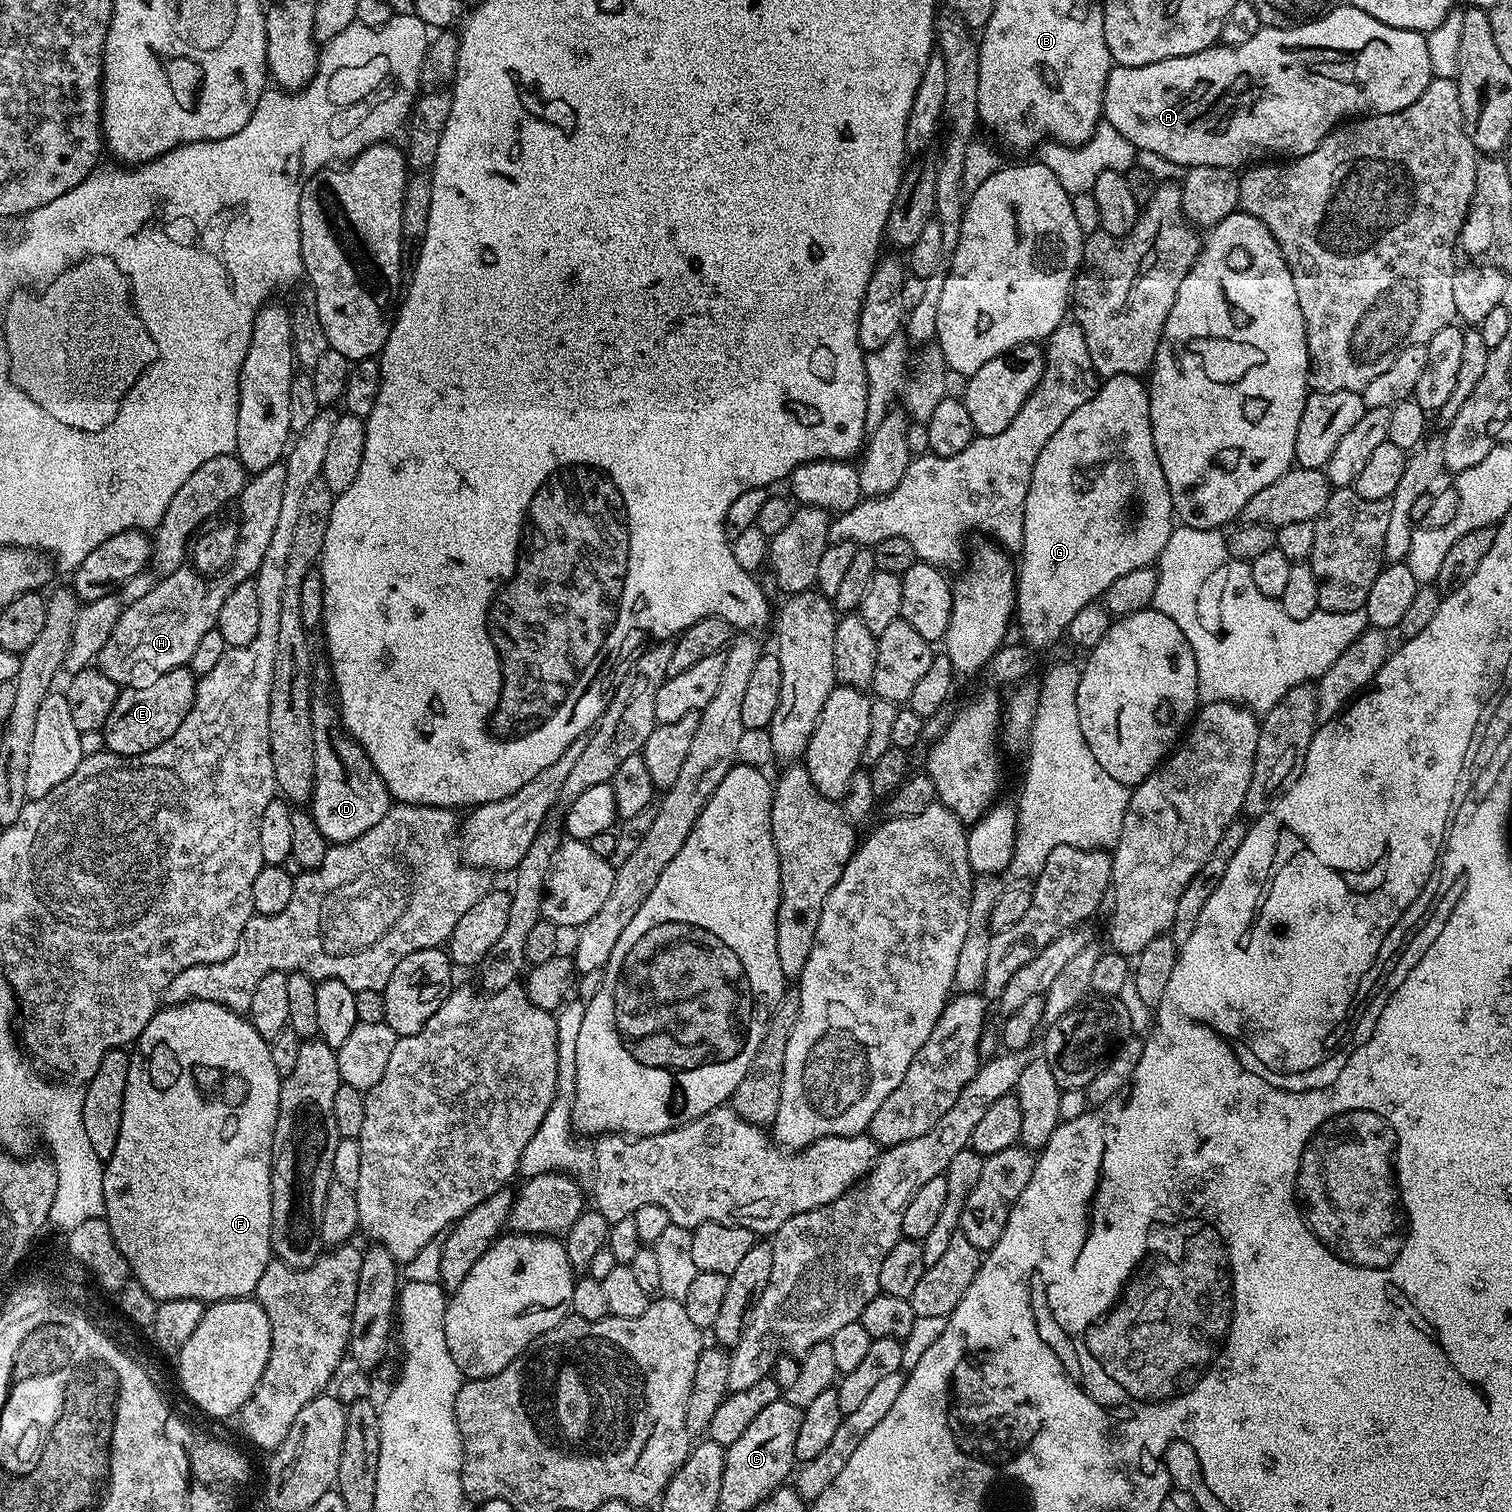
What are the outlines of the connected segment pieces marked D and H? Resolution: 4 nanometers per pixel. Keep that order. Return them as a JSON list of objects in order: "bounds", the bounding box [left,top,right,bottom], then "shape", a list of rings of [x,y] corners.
[{"bounds":[310,667,394,845],"shape":[[[317,667],[312,686],[312,729],[314,730],[314,774],[316,789],[312,795],[310,811],[318,830],[329,845],[345,844],[378,826],[394,801],[388,795],[386,782],[374,770],[370,758],[358,741],[344,731],[340,710],[330,691],[330,672]]]},{"bounds":[98,462,286,686],"shape":[[[279,462],[266,467],[266,470],[255,473],[245,483],[238,497],[238,507],[244,511],[244,540],[240,544],[240,560],[236,560],[236,572],[228,580],[220,580],[220,584],[206,586],[195,586],[192,600],[188,597],[190,585],[182,578],[182,574],[175,572],[169,576],[157,579],[156,585],[150,594],[143,597],[133,604],[127,605],[121,611],[118,622],[106,638],[106,644],[102,646],[98,657],[98,667],[106,678],[110,678],[118,686],[128,686],[133,683],[132,671],[135,668],[153,668],[153,673],[163,674],[188,666],[191,662],[191,655],[198,647],[198,642],[205,637],[206,632],[216,628],[216,619],[222,610],[222,602],[230,594],[230,590],[236,584],[241,584],[246,580],[251,580],[256,575],[256,571],[262,566],[262,558],[270,547],[270,538],[274,538],[274,529],[278,527],[278,514],[282,511],[282,494],[286,492],[286,464]]]}]

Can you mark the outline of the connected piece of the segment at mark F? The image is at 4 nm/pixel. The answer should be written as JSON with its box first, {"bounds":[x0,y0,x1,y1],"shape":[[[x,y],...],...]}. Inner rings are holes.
{"bounds":[104,1000,280,1302],"shape":[[[188,1000],[184,1004],[161,1007],[150,1018],[146,1030],[142,1030],[139,1040],[128,1061],[128,1081],[122,1102],[122,1126],[118,1130],[118,1146],[114,1154],[104,1164],[104,1215],[114,1234],[122,1258],[126,1258],[129,1273],[155,1300],[174,1298],[194,1298],[205,1302],[217,1300],[239,1300],[255,1293],[258,1278],[266,1270],[272,1251],[272,1139],[276,1129],[276,1119],[280,1111],[280,1071],[270,1058],[270,1043],[254,1030],[251,1020],[239,1012],[232,1012],[226,1006],[209,1000]]]}

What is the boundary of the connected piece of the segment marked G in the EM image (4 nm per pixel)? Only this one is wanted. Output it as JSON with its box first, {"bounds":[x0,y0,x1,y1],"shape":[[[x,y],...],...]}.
{"bounds":[1015,376,1174,650],"shape":[[[1109,376],[1097,388],[1090,402],[1082,402],[1058,430],[1054,430],[1054,438],[1042,446],[1042,454],[1038,454],[1038,462],[1034,462],[1034,474],[1030,478],[1030,490],[1026,494],[1024,507],[1024,557],[1018,560],[1018,579],[1016,582],[1015,615],[1020,620],[1020,628],[1024,631],[1023,643],[1033,650],[1044,648],[1056,640],[1056,635],[1063,633],[1068,623],[1082,610],[1082,606],[1099,601],[1105,590],[1122,574],[1129,570],[1138,570],[1155,565],[1159,561],[1162,550],[1170,538],[1174,527],[1174,513],[1170,490],[1166,486],[1166,474],[1162,474],[1162,466],[1158,462],[1158,454],[1154,450],[1154,434],[1150,422],[1150,402],[1145,381],[1140,376]]]}

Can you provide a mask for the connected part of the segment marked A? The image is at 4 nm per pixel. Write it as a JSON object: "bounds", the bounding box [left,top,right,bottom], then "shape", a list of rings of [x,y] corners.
{"bounds":[1103,6,1434,170],"shape":[[[1338,6],[1334,11],[1319,16],[1316,20],[1300,22],[1295,26],[1297,28],[1261,26],[1254,34],[1254,38],[1250,38],[1250,42],[1242,42],[1235,46],[1213,46],[1198,54],[1186,54],[1182,58],[1166,58],[1150,66],[1114,66],[1106,78],[1104,87],[1103,119],[1108,120],[1110,125],[1114,126],[1114,129],[1140,152],[1154,150],[1154,154],[1162,154],[1162,158],[1170,158],[1170,162],[1178,162],[1178,166],[1186,170],[1198,166],[1222,166],[1240,170],[1253,162],[1264,162],[1269,158],[1295,158],[1310,154],[1310,150],[1314,150],[1314,146],[1318,146],[1318,142],[1322,142],[1322,138],[1345,118],[1381,116],[1406,110],[1406,106],[1410,106],[1410,102],[1417,100],[1434,78],[1430,66],[1428,38],[1425,33],[1386,26],[1386,22],[1378,22],[1378,18],[1370,18],[1370,14],[1351,6],[1345,8]]]}

